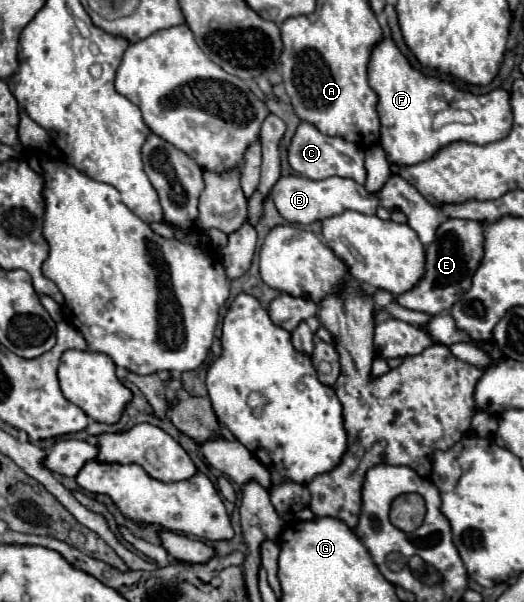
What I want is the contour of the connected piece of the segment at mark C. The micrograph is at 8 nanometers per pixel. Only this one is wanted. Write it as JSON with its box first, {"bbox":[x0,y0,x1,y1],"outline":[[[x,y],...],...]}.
{"bbox":[287,121,365,183],"outline":[[[301,121],[291,145],[287,149],[287,161],[289,165],[303,177],[313,179],[313,181],[321,181],[327,177],[345,177],[345,179],[353,179],[357,183],[365,183],[365,167],[363,167],[363,149],[359,145],[353,145],[351,141],[345,141],[343,137],[331,137],[321,133],[315,125]]]}

